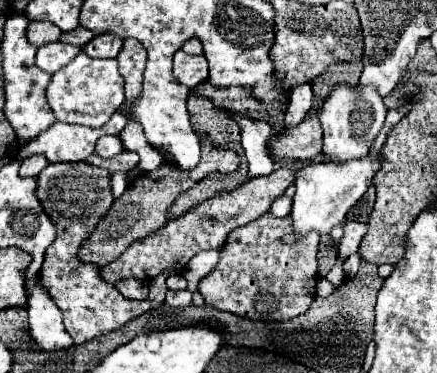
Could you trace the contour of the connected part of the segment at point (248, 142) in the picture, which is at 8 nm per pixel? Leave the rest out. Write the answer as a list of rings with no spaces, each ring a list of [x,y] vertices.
[[[229,111],[229,115],[241,127],[241,145],[243,145],[245,157],[249,161],[251,177],[273,173],[277,167],[275,167],[275,163],[269,155],[269,149],[267,149],[267,141],[271,137],[273,127],[265,121],[255,121],[255,119],[241,115],[237,111]]]

